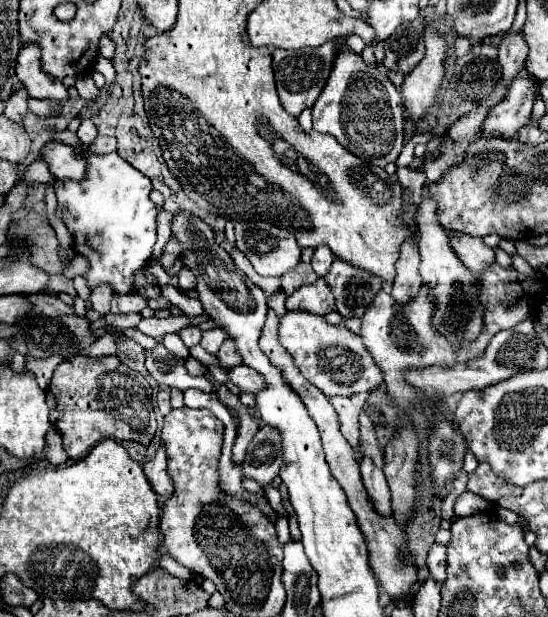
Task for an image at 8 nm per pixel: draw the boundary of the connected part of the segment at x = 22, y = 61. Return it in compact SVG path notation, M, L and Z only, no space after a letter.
M34 42L24 44L20 48L18 62L16 62L18 80L24 84L30 98L64 100L68 96L66 86L58 78L44 74L44 68L40 66L40 56L42 56L42 50Z

